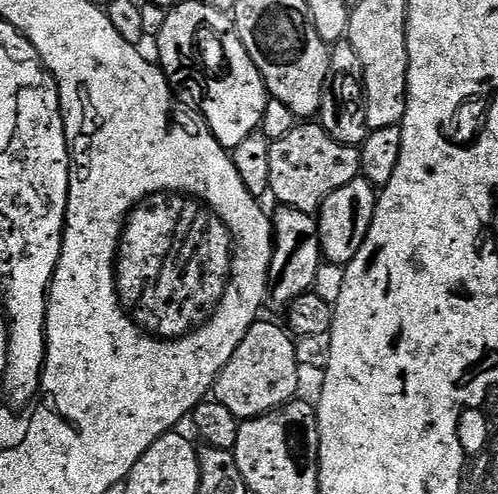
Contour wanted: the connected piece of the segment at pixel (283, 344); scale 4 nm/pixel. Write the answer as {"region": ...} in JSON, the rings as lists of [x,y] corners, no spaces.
{"region":[[[256,321],[245,333],[245,341],[237,345],[233,357],[229,357],[229,365],[221,369],[221,373],[215,379],[213,388],[214,402],[225,405],[229,413],[233,413],[242,421],[245,419],[255,419],[258,415],[264,415],[270,411],[276,411],[278,407],[283,407],[286,403],[292,402],[299,391],[299,359],[295,356],[296,340],[281,326],[275,323],[263,323]]]}

